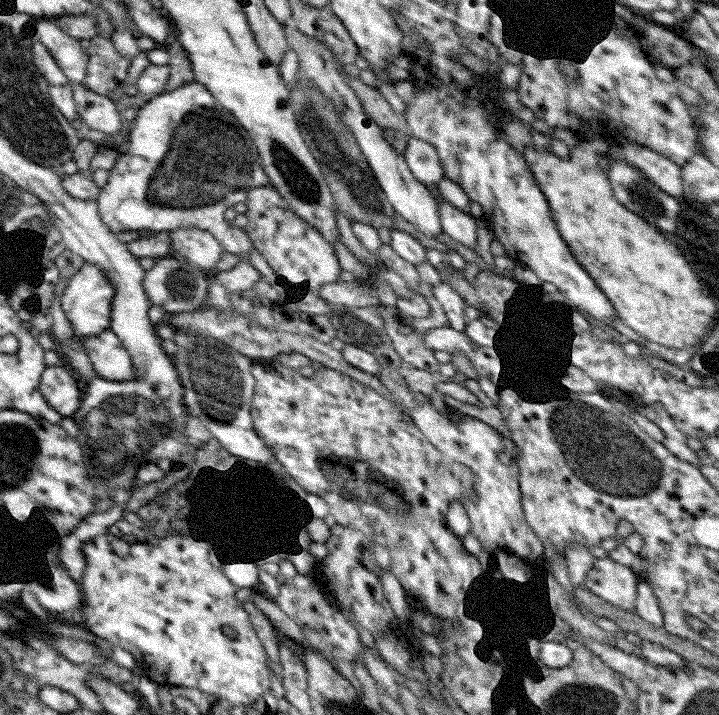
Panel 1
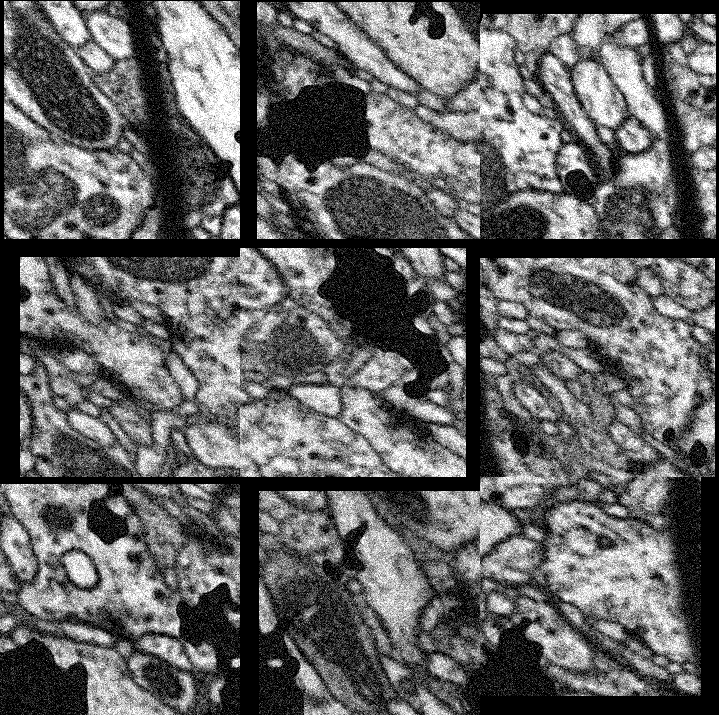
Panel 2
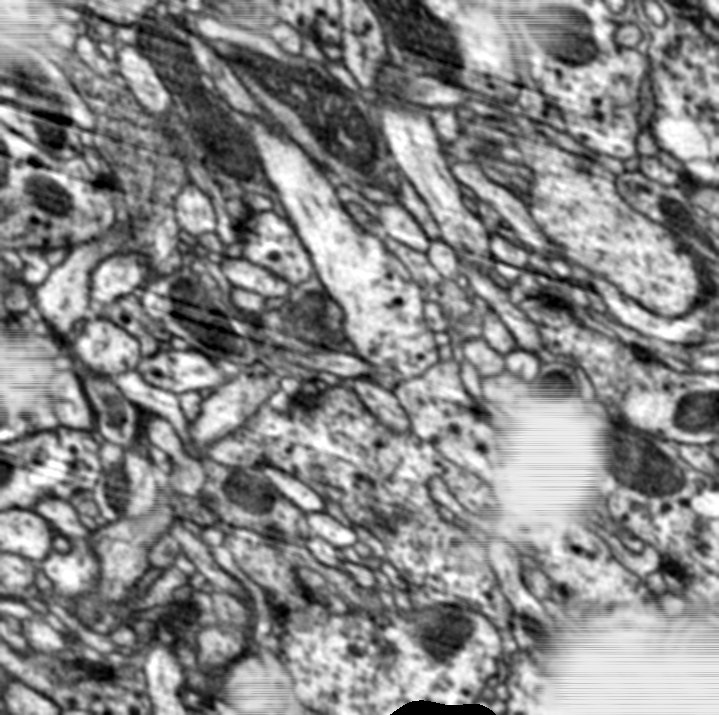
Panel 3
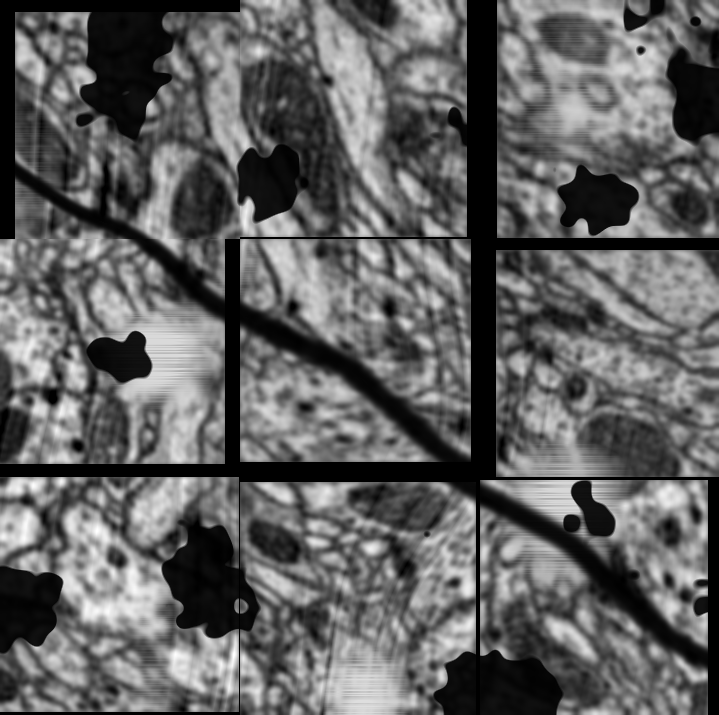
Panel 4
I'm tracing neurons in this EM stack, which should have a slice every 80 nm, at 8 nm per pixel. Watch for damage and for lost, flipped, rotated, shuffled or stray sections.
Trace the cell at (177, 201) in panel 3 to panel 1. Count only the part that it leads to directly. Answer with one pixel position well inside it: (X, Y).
(199, 247)

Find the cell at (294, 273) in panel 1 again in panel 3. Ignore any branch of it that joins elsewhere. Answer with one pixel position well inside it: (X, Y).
(270, 241)

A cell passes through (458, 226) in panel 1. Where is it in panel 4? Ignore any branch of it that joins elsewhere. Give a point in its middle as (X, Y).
(510, 281)

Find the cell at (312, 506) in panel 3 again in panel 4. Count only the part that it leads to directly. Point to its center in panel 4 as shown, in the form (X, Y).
(250, 453)

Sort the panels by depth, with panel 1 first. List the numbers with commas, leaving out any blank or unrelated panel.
1, 2, 4, 3

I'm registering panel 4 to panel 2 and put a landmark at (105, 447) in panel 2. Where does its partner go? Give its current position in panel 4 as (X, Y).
(571, 651)

